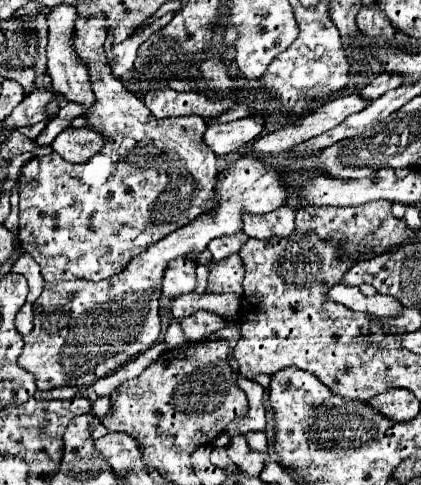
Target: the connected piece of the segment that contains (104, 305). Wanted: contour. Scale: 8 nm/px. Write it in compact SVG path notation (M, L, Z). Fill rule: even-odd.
M243 154L227 164L219 180L219 208L193 220L191 224L171 232L143 254L135 256L123 272L101 282L73 280L65 284L45 284L41 296L33 304L33 330L23 336L23 352L17 364L35 376L39 390L59 386L91 386L91 382L109 376L123 364L133 360L143 350L159 340L159 296L165 266L175 258L195 258L203 252L209 240L235 234L241 230L243 214L267 214L281 204L287 204L287 186L281 172L307 170L303 160L281 166L267 164L253 154Z

